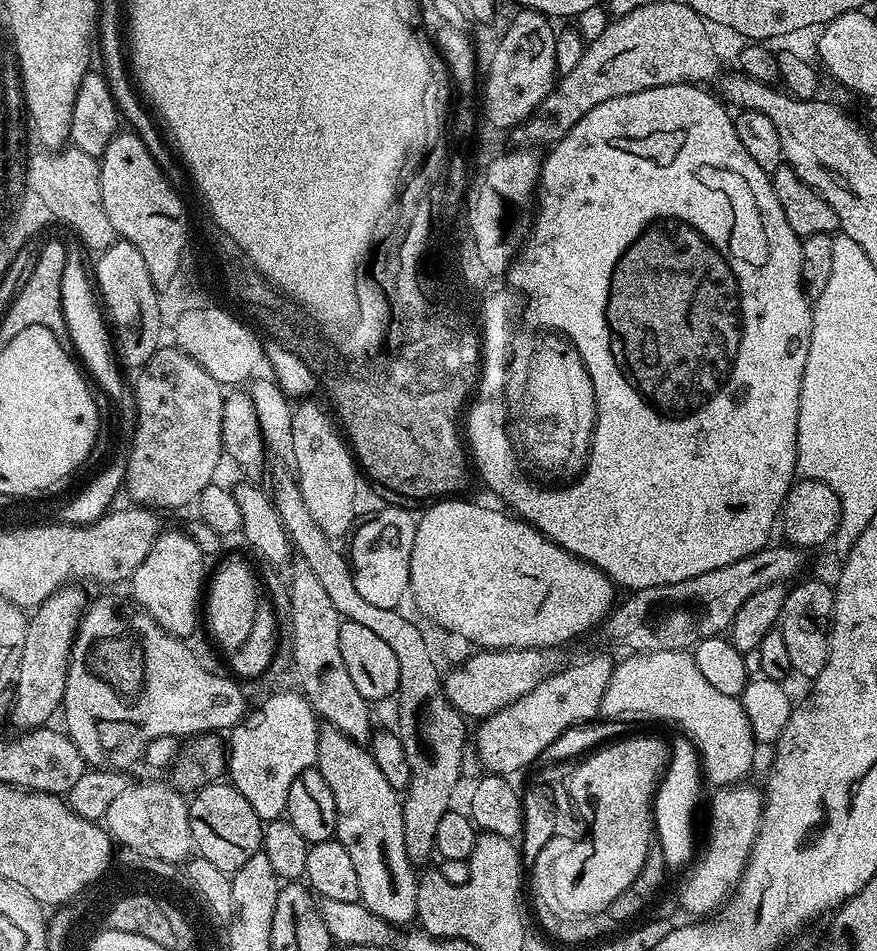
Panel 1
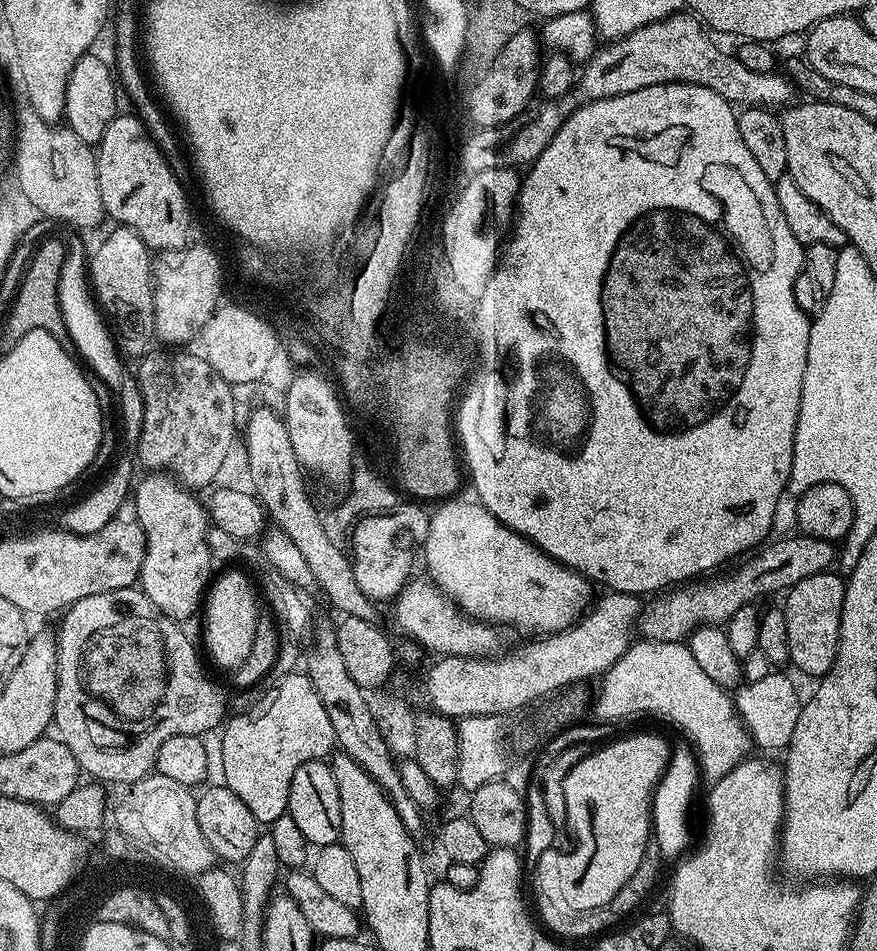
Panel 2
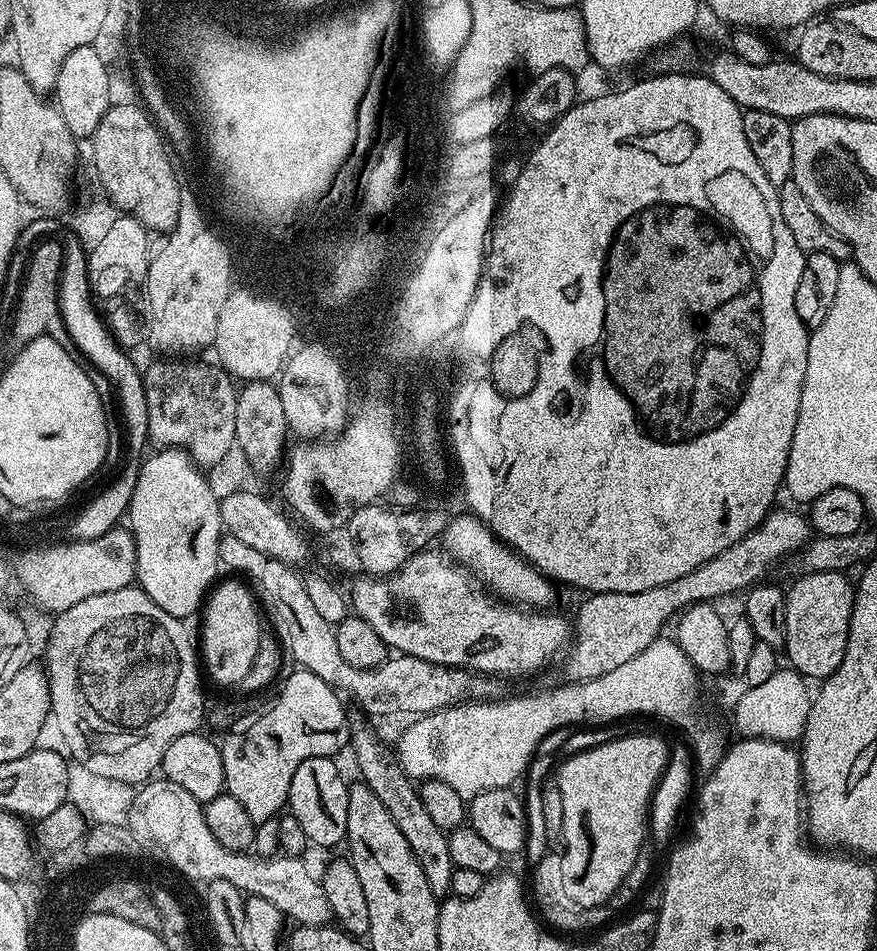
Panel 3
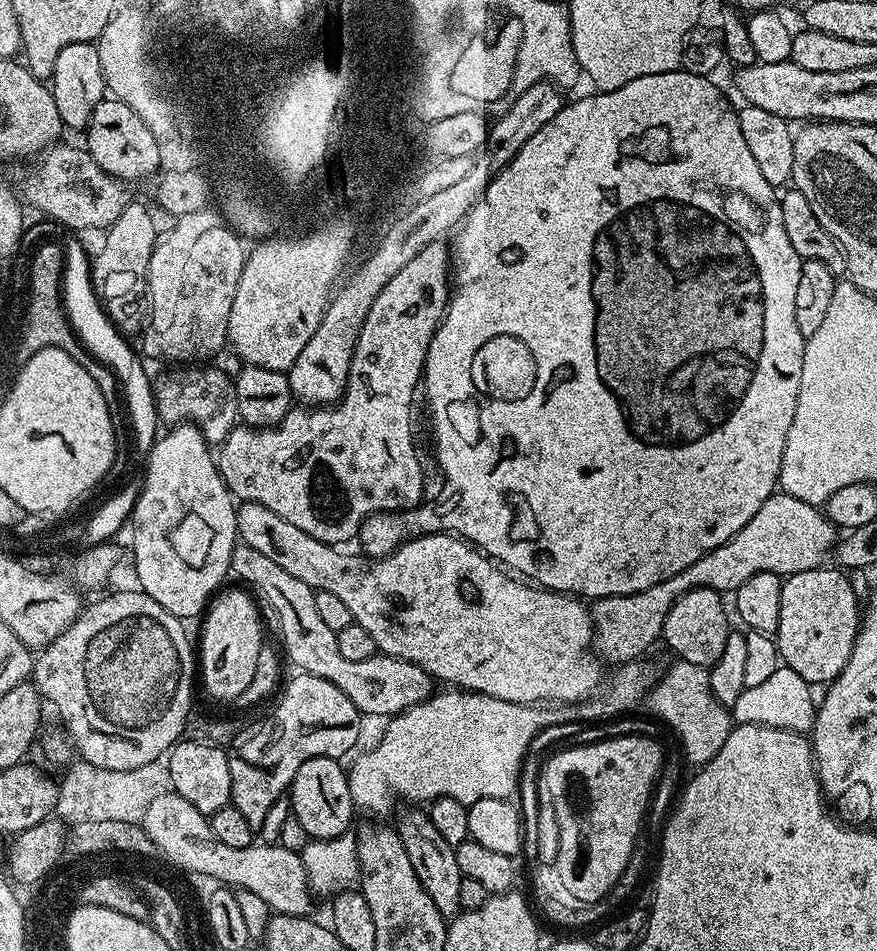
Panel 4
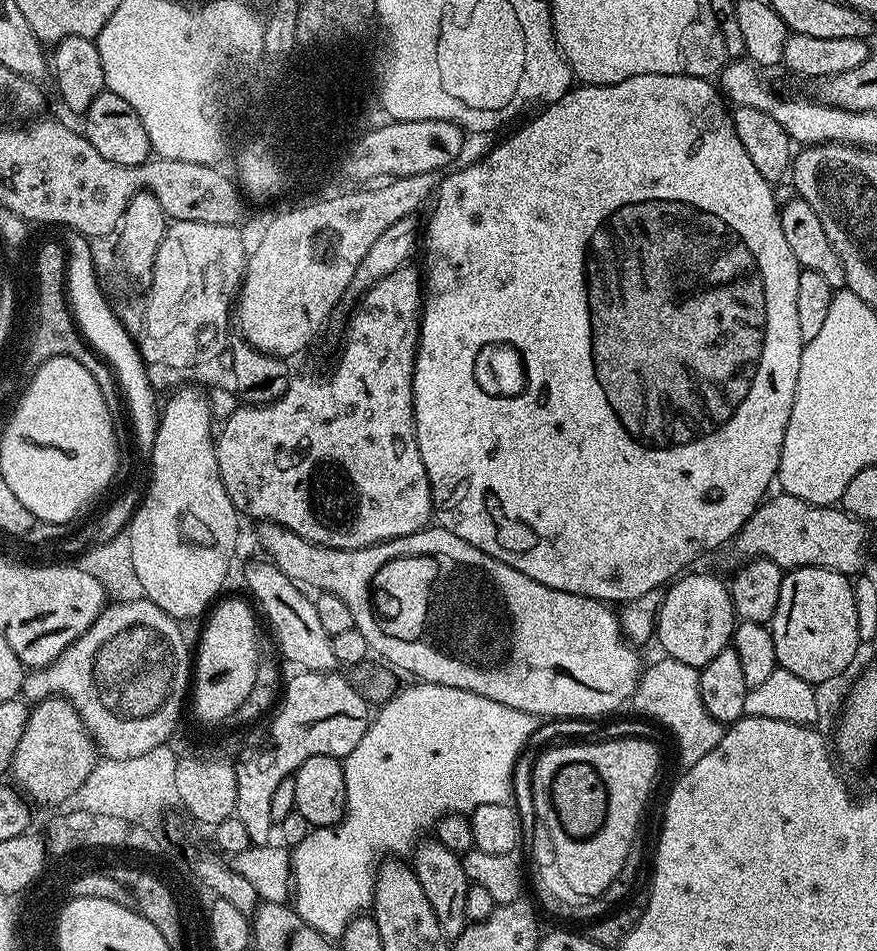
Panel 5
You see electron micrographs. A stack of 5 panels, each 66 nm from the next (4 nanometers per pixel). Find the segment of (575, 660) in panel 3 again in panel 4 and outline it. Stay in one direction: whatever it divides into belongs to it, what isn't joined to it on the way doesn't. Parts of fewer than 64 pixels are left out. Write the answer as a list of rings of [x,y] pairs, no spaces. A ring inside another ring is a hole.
[[[777,490],[770,498],[766,498],[766,502],[762,502],[758,514],[754,514],[754,518],[750,518],[750,522],[746,522],[746,526],[742,526],[742,530],[738,530],[738,534],[734,534],[734,538],[730,538],[722,546],[718,546],[702,558],[698,558],[698,562],[694,562],[686,570],[682,570],[682,574],[674,574],[674,578],[666,578],[666,582],[658,582],[654,586],[650,586],[650,590],[642,590],[625,596],[599,597],[590,608],[595,651],[605,661],[608,659],[610,663],[616,664],[615,666],[623,666],[635,661],[655,640],[661,639],[666,614],[670,614],[674,602],[678,598],[682,598],[682,594],[695,588],[709,588],[721,594],[734,594],[738,590],[738,586],[742,586],[742,582],[746,582],[746,578],[754,578],[754,574],[773,572],[782,578],[787,578],[802,570],[814,570],[827,561],[824,560],[827,556],[829,559],[830,553],[835,549],[837,543],[838,529],[836,525],[829,522],[827,516],[817,505],[807,504],[782,490]]]

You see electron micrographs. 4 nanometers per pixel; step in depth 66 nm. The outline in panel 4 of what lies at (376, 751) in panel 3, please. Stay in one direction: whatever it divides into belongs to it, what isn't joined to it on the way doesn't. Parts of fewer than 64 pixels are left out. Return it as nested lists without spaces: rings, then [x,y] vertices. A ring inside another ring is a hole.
[[[408,806],[404,813],[394,821],[396,833],[402,838],[402,846],[406,846],[406,854],[410,858],[410,866],[414,866],[414,874],[418,874],[418,882],[430,894],[430,902],[438,906],[445,918],[451,918],[461,911],[458,893],[464,881],[464,875],[458,870],[456,849],[438,830],[434,822],[430,822],[427,811],[420,806]]]

